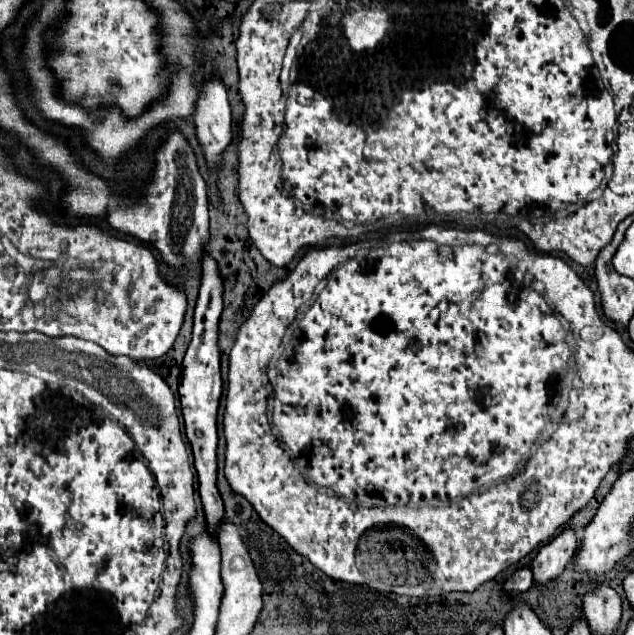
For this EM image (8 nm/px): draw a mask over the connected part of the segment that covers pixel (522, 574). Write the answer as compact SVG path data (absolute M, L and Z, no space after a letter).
M523 566L521 570L515 570L513 576L505 582L505 592L525 592L529 590L533 584L533 572L531 572L531 566Z

